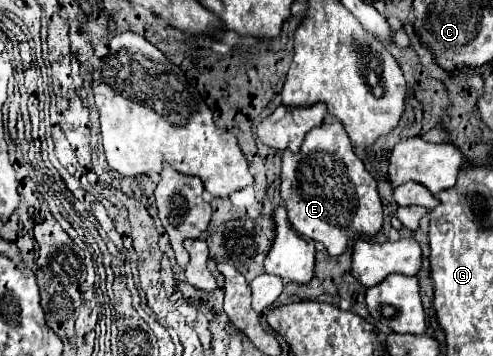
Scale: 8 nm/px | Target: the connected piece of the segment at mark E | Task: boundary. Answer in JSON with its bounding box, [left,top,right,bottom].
[281,116,383,256]

